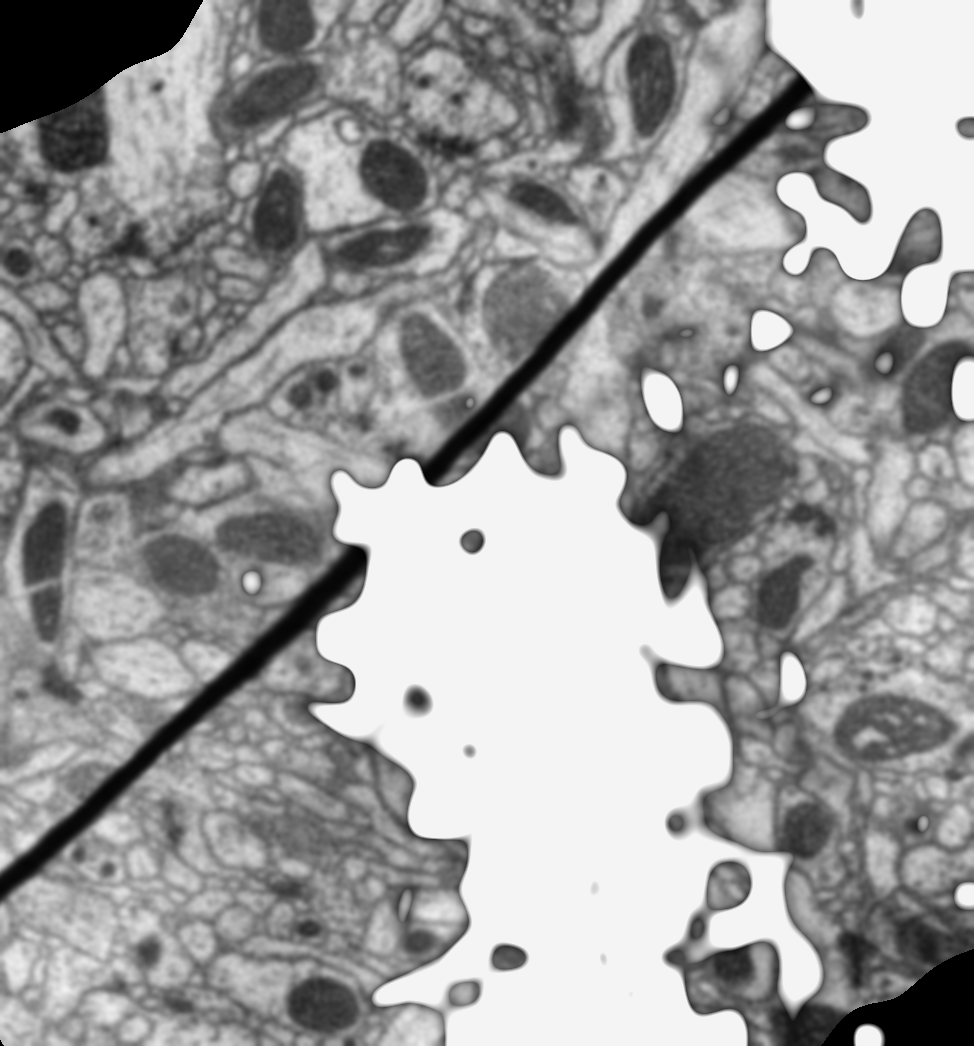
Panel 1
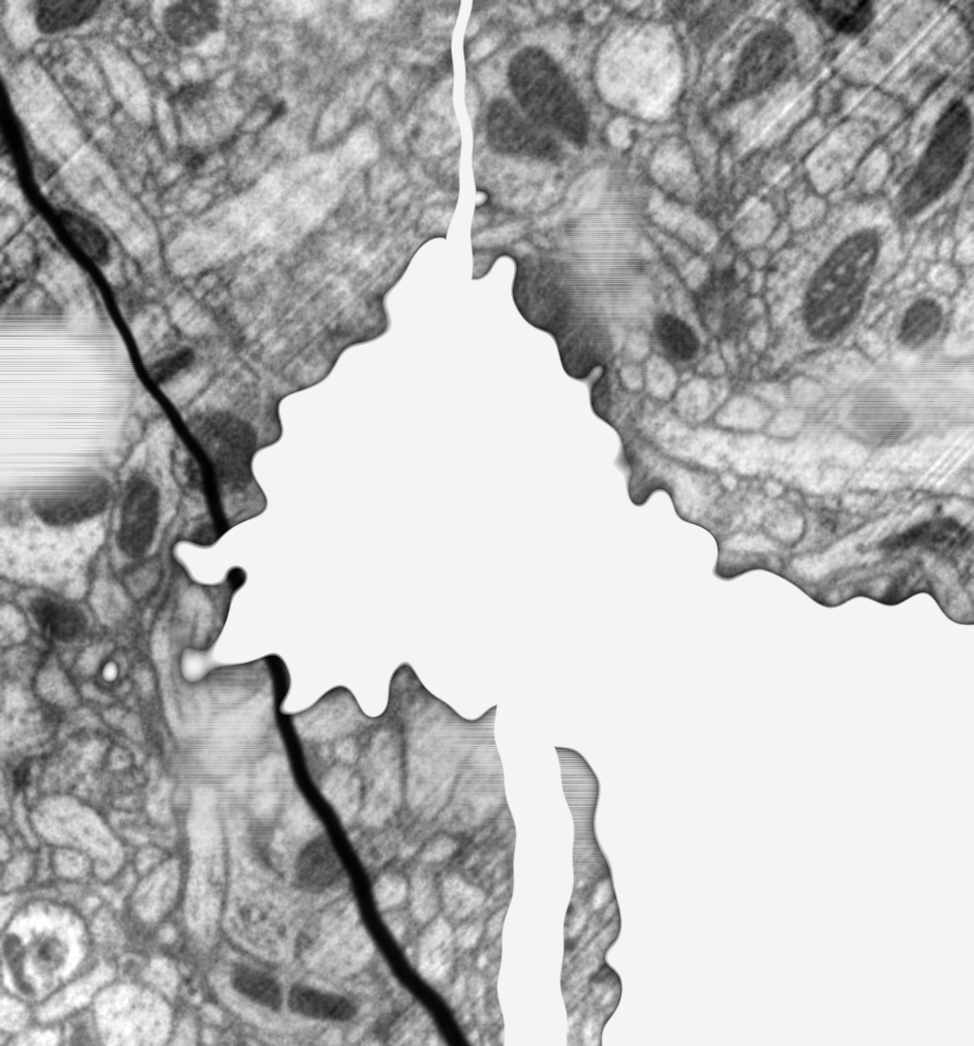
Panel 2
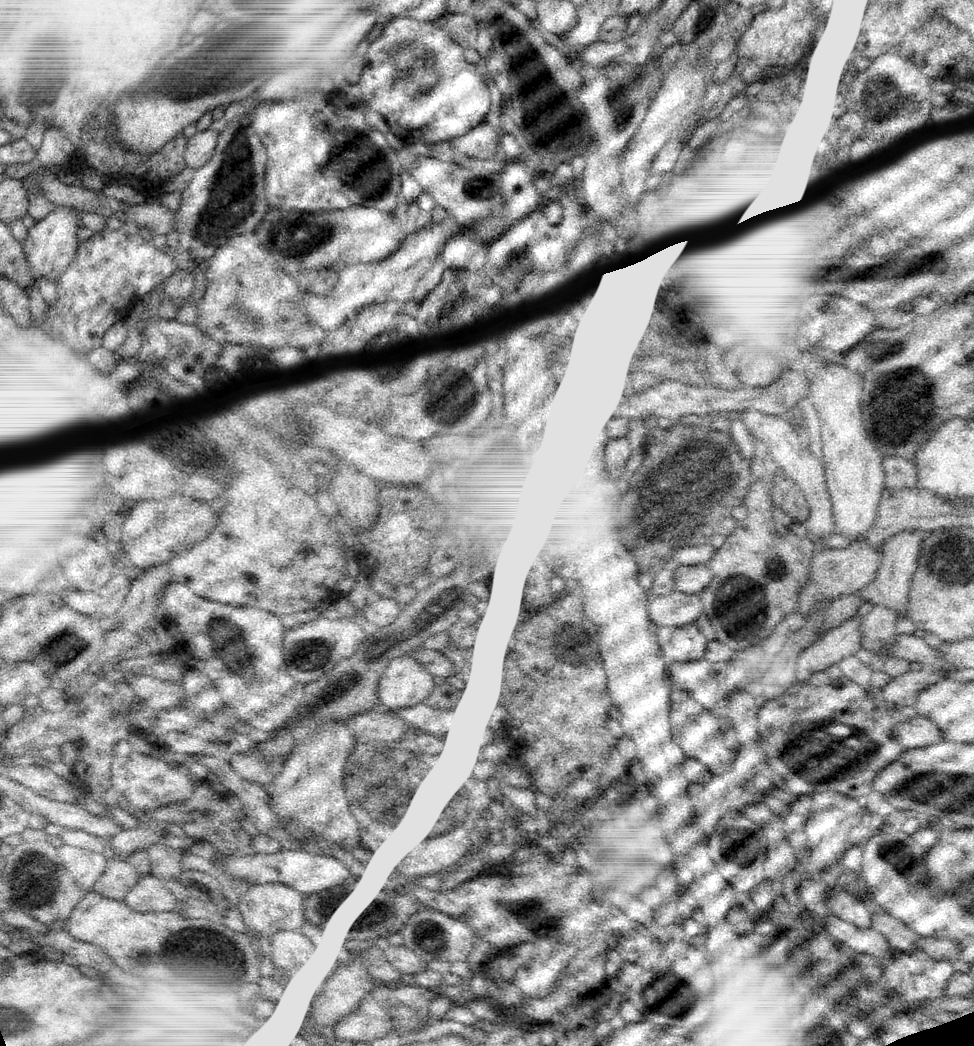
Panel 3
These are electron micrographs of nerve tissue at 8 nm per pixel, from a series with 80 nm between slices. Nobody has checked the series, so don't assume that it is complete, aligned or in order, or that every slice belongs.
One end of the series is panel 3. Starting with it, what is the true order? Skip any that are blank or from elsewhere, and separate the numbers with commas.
3, 1, 2

